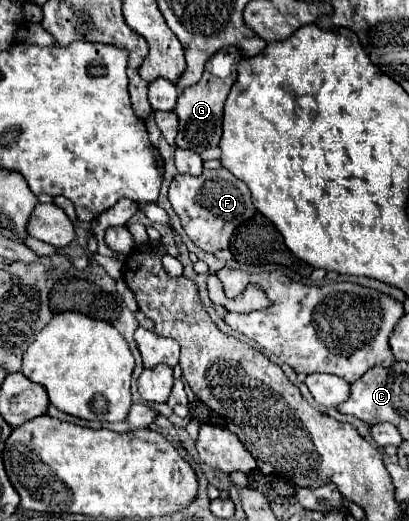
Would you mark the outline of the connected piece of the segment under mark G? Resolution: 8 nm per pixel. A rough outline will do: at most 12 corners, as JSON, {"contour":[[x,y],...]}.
{"contour":[[219,50],[176,103],[180,149],[218,147],[240,61]]}

